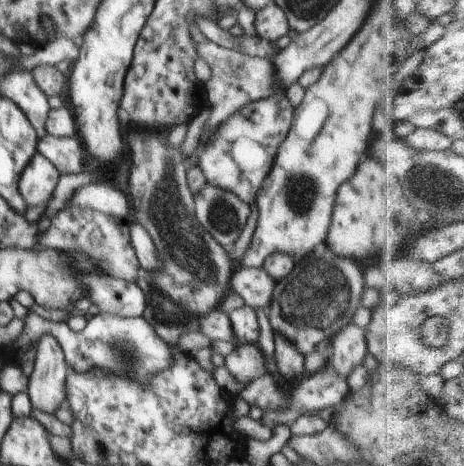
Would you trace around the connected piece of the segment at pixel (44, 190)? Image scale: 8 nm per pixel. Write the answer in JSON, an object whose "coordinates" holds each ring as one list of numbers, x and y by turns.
{"coordinates":[[36,151,23,168,18,179,18,192,27,208,36,207,51,199,60,173,50,161]]}

